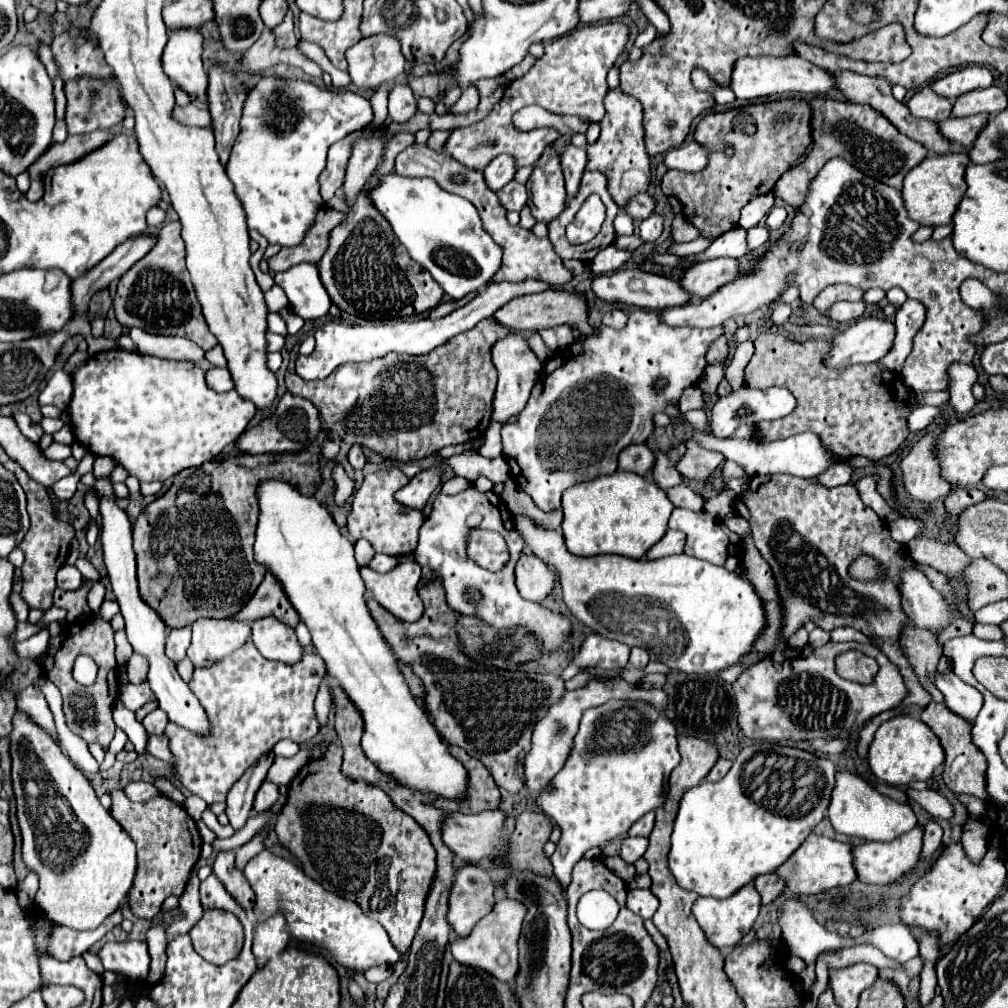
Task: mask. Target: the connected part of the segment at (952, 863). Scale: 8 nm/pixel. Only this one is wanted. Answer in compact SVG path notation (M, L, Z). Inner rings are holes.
M950 843L940 859L934 863L932 871L916 881L910 891L900 897L898 917L906 927L920 927L928 933L934 933L938 939L938 947L946 947L954 943L962 933L966 933L982 911L998 897L1006 881L1006 865L1002 861L1004 847L1000 843L988 843L986 855L980 861L972 861L962 843Z

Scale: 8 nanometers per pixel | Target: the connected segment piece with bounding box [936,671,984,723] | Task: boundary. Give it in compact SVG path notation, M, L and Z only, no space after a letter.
M952 671L938 673L936 675L936 687L944 693L946 707L966 719L968 723L974 723L980 709L982 709L982 695L976 687L966 685L960 677L956 677Z

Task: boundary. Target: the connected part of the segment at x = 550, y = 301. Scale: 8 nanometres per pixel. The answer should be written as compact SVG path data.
M546 289L542 293L534 295L524 295L516 297L510 303L502 305L494 315L498 323L514 329L514 331L542 331L548 327L558 327L558 325L568 325L584 335L593 335L594 329L588 325L588 301L582 293L578 291L566 291L566 289Z

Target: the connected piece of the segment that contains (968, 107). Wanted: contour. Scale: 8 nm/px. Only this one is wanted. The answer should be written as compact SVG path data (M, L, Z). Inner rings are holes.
M986 87L960 95L952 105L952 117L970 117L978 113L1000 113L1006 109L1006 95L998 87Z

